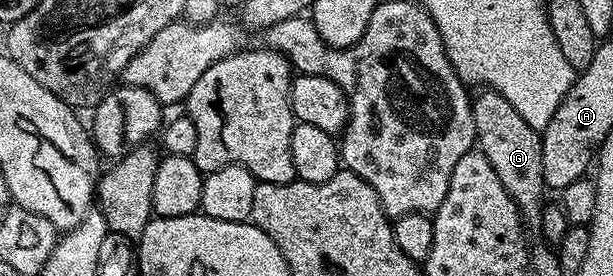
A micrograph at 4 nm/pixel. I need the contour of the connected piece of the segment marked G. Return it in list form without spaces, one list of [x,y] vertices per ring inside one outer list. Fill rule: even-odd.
[[[483,89],[480,92],[480,95],[476,94],[471,101],[477,150],[483,154],[485,161],[489,161],[489,165],[493,165],[493,171],[500,178],[501,185],[505,185],[505,191],[513,197],[513,201],[519,210],[519,218],[523,220],[528,228],[538,229],[541,225],[541,217],[545,206],[545,198],[543,199],[543,191],[545,192],[543,141],[540,132],[533,130],[529,121],[525,121],[525,117],[521,117],[521,113],[517,113],[517,109],[513,109],[513,105],[509,105],[509,101],[505,101],[505,97],[501,97],[499,93],[490,89]]]

